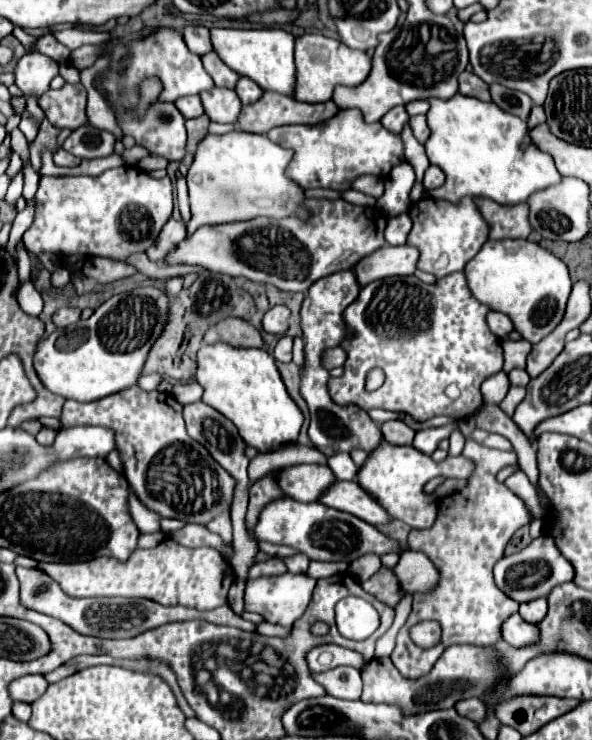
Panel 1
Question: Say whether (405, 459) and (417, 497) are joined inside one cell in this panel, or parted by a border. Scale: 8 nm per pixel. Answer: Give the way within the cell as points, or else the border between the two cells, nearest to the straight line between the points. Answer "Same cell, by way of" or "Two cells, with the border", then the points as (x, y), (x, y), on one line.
Same cell, by way of (406, 499)

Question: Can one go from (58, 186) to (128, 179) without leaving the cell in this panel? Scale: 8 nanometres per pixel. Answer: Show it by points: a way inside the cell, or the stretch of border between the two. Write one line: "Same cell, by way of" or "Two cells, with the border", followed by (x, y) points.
Same cell, by way of (128, 189)

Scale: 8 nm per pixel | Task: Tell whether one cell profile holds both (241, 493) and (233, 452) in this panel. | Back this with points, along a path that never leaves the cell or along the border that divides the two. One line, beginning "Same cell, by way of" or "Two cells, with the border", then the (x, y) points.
Same cell, by way of (239, 476)

